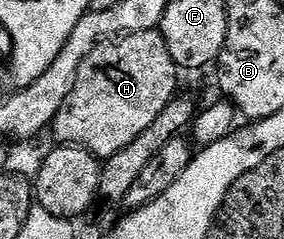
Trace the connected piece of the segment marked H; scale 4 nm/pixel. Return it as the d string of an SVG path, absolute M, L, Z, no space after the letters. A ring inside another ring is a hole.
M158 29L116 36L101 42L85 56L81 68L77 72L77 80L65 100L61 104L61 112L57 112L53 123L55 142L65 146L80 146L100 160L112 158L125 144L133 144L145 128L165 112L169 103L177 97L175 90L179 86L181 71L173 56L169 56L169 44L165 44L162 33Z

